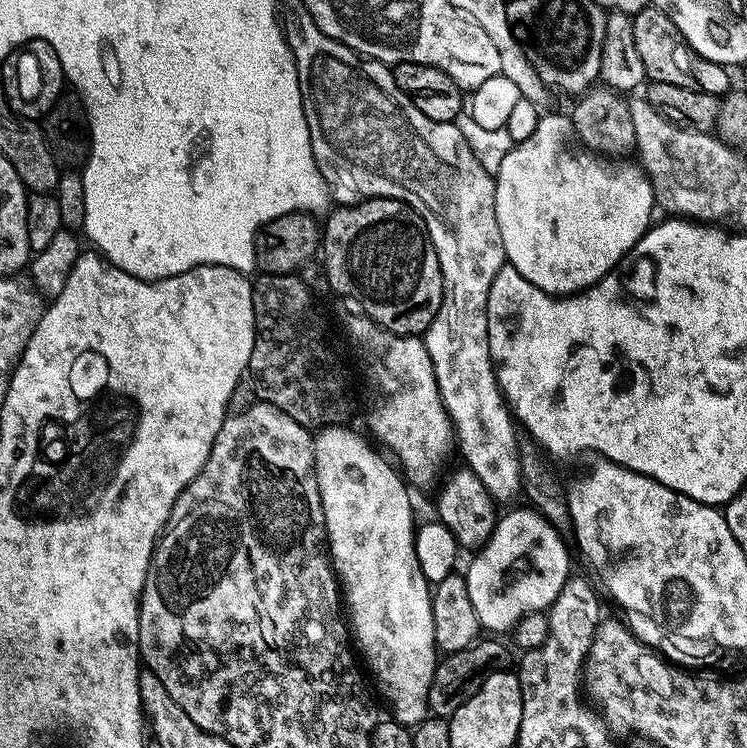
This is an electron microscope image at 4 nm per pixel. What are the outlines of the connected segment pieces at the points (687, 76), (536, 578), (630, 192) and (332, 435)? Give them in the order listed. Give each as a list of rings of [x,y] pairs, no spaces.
[[[643,8],[632,17],[632,25],[634,46],[638,50],[638,58],[642,58],[644,75],[649,81],[670,82],[670,86],[686,86],[690,90],[698,90],[711,96],[723,97],[729,91],[729,69],[723,64],[715,64],[702,58],[693,50],[678,30],[675,19],[667,16],[661,8]]]
[[[527,506],[528,508],[516,508],[513,512],[508,512],[499,517],[496,521],[496,525],[493,526],[493,532],[489,536],[488,540],[485,541],[483,545],[475,553],[476,556],[468,564],[468,572],[464,576],[464,581],[466,586],[470,590],[470,602],[474,602],[474,614],[478,614],[478,622],[480,623],[481,629],[490,631],[492,634],[500,634],[496,632],[504,632],[504,634],[511,633],[512,629],[516,627],[516,623],[519,622],[526,614],[531,612],[544,612],[545,610],[551,608],[552,603],[558,598],[558,594],[562,590],[562,586],[570,578],[570,572],[568,572],[568,548],[566,545],[565,537],[561,536],[560,533],[554,530],[554,526],[550,526],[550,522],[545,518],[545,516],[540,515],[536,511],[535,507]]]
[[[544,114],[538,126],[534,126],[534,134],[513,146],[494,174],[498,231],[502,234],[507,263],[546,294],[563,298],[594,286],[616,267],[653,223],[656,195],[643,171],[636,166],[607,168],[603,163],[607,164],[576,139],[567,115]]]
[[[329,426],[327,428],[321,428],[315,433],[314,439],[312,441],[312,449],[314,450],[314,466],[316,467],[316,481],[318,482],[318,490],[320,491],[320,501],[322,502],[322,510],[324,511],[324,529],[328,532],[328,554],[332,562],[333,573],[338,577],[339,587],[342,589],[342,604],[346,609],[346,620],[350,625],[351,635],[354,637],[355,647],[358,649],[359,655],[362,657],[364,655],[364,660],[368,663],[367,671],[370,673],[372,671],[372,676],[376,679],[376,684],[380,687],[380,692],[384,695],[384,700],[386,703],[392,707],[392,712],[390,712],[391,719],[395,720],[399,724],[407,726],[415,726],[422,723],[423,720],[429,719],[430,713],[428,710],[428,695],[430,694],[430,682],[434,678],[434,670],[436,669],[438,663],[438,649],[436,647],[436,639],[434,638],[434,614],[432,613],[432,594],[430,591],[430,585],[426,577],[422,574],[422,570],[418,566],[418,554],[416,553],[416,528],[414,523],[412,524],[412,496],[408,491],[410,491],[409,485],[406,483],[403,475],[391,463],[387,464],[362,437],[356,432],[351,432],[348,426]]]

